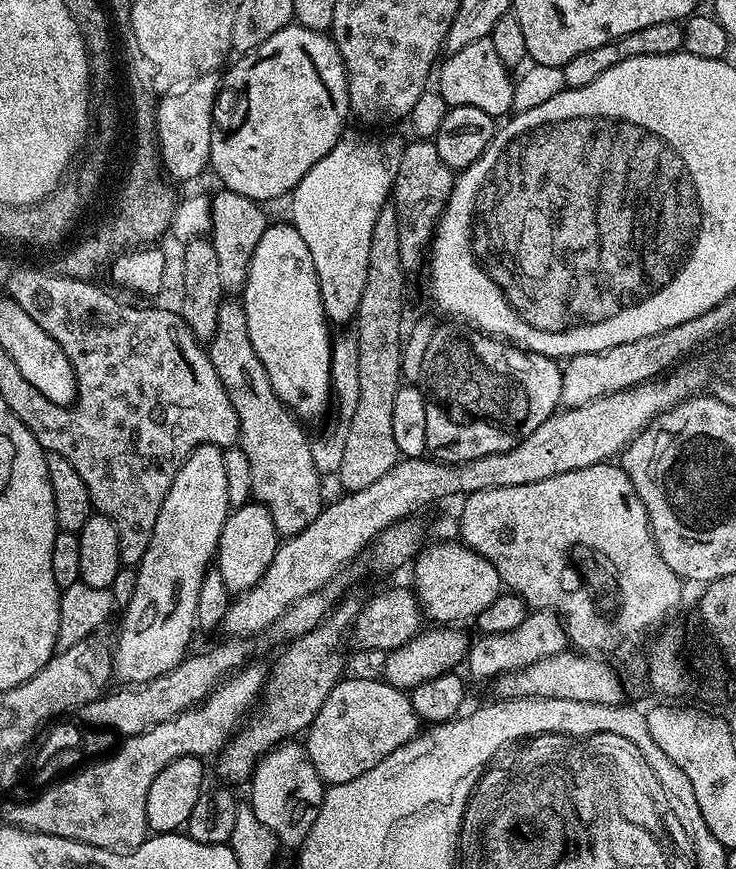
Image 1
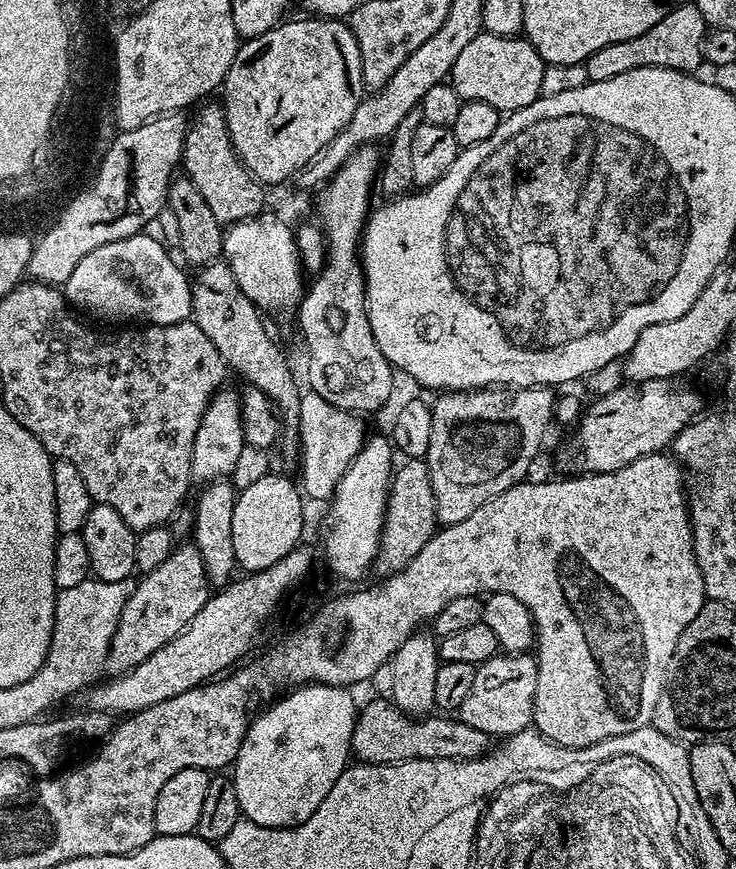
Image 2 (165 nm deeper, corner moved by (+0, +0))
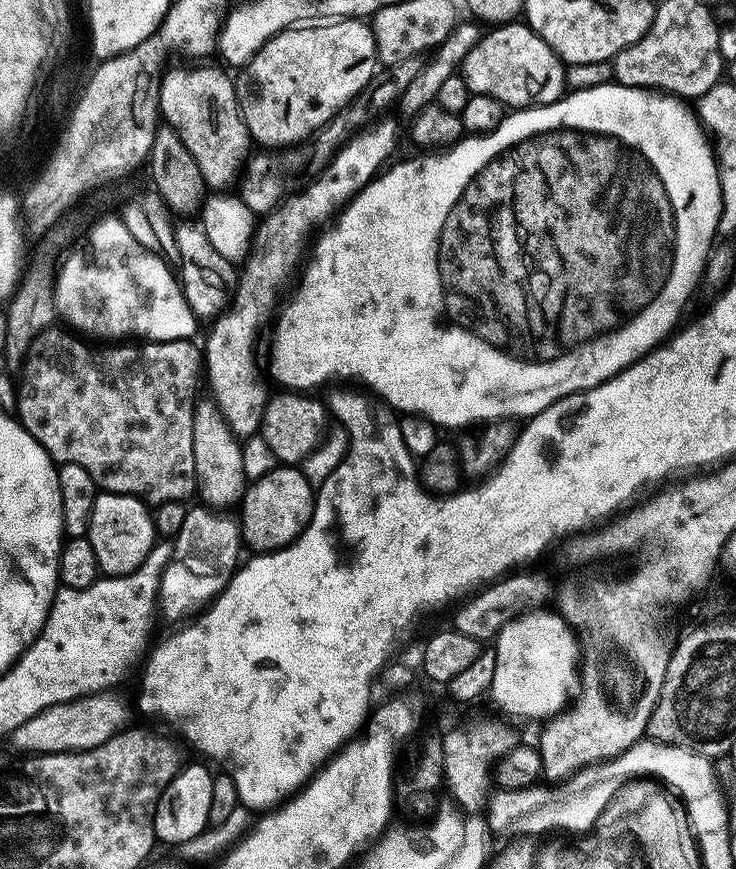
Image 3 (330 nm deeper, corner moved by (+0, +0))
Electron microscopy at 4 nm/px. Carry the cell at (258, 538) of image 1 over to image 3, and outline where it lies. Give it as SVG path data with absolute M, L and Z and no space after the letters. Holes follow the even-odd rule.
M277 466L264 477L247 485L242 501L242 540L256 554L275 552L301 536L316 508L316 497L311 482L296 466Z

